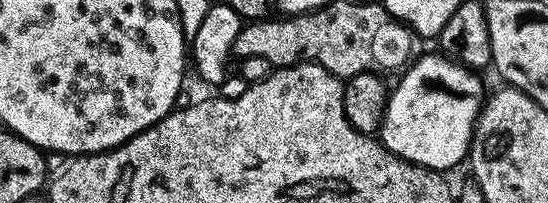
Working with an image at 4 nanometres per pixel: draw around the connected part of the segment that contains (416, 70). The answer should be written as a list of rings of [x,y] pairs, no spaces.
[[[433,53],[424,55],[418,63],[415,61],[401,75],[398,87],[389,91],[380,141],[404,160],[427,166],[429,170],[447,172],[470,153],[474,126],[484,105],[484,93],[478,79],[481,77],[475,71],[441,53]]]

